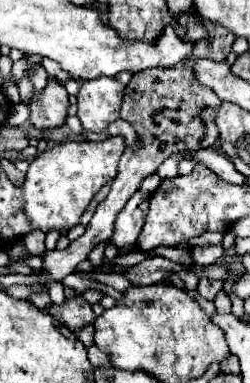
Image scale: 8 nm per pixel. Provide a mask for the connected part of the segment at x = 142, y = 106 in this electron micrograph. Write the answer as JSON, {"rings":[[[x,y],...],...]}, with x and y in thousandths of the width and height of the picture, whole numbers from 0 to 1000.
{"rings":[[[740,162],[740,172],[692,172],[692,178],[596,178],[572,188],[548,188],[524,214],[500,225],[500,256],[484,277],[484,308],[508,313],[556,350],[572,381],[564,386],[508,386],[476,418],[468,460],[444,475],[436,512],[388,538],[356,595],[324,621],[276,637],[276,648],[252,653],[204,653],[180,658],[180,710],[140,710],[180,736],[188,731],[252,731],[268,715],[300,710],[300,695],[316,684],[348,679],[356,658],[412,627],[436,627],[452,611],[452,585],[468,559],[492,548],[508,522],[556,496],[556,480],[572,465],[612,454],[628,433],[676,413],[692,397],[724,392],[788,392],[788,386],[844,386],[868,360],[876,339],[860,324],[868,287],[884,277],[884,261],[836,235],[828,225],[804,225],[772,209],[764,162]]]}

